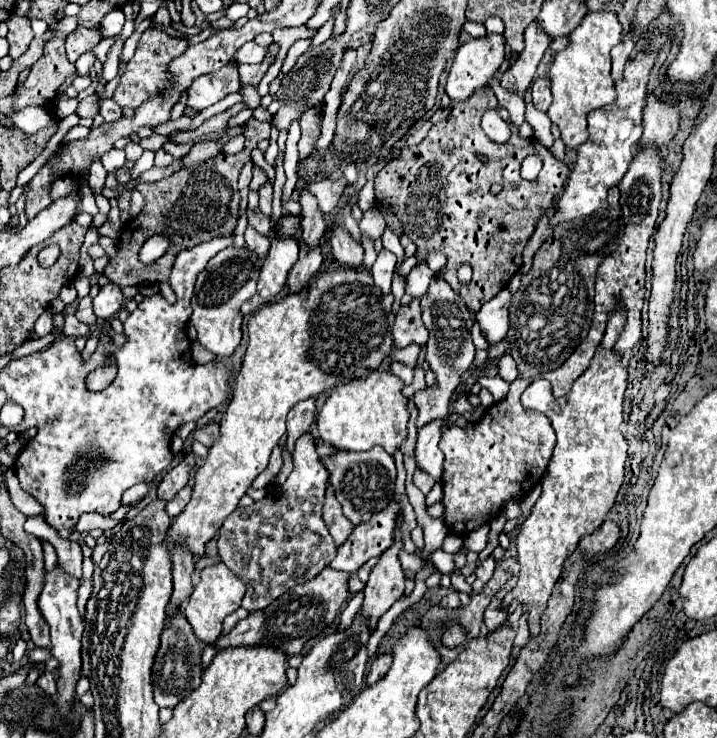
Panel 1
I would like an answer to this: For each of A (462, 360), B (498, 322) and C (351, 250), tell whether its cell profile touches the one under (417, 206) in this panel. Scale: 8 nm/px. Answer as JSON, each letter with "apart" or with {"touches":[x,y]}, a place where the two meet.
{"A":{"touches":[455,291]},"B":{"touches":[490,299]},"C":"apart"}

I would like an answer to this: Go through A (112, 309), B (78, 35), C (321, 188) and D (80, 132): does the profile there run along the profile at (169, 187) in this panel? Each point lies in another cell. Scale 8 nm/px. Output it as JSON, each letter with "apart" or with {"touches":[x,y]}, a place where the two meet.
{"A":{"touches":[116,284]},"B":"apart","C":"apart","D":"apart"}

